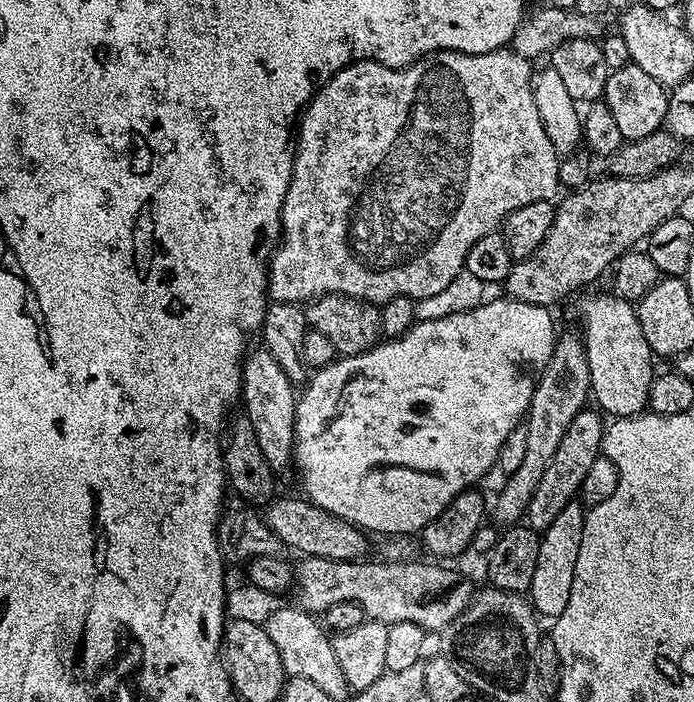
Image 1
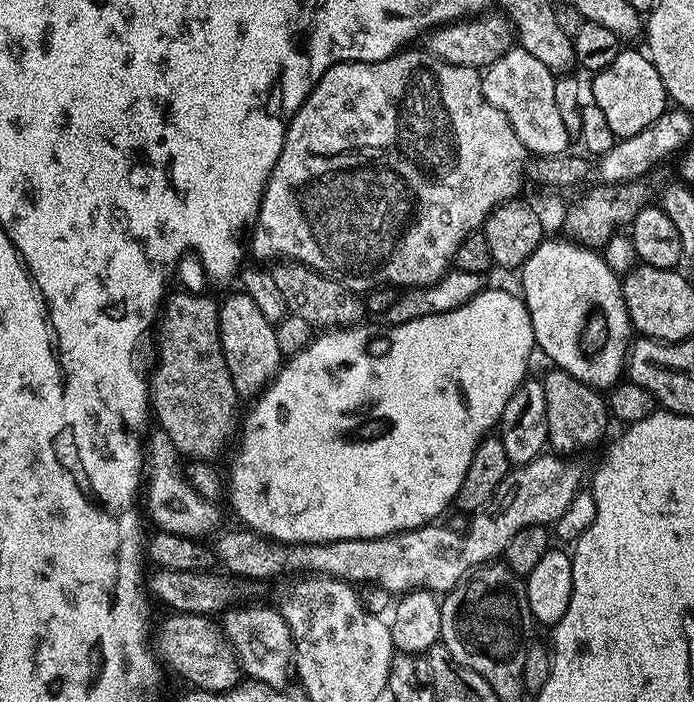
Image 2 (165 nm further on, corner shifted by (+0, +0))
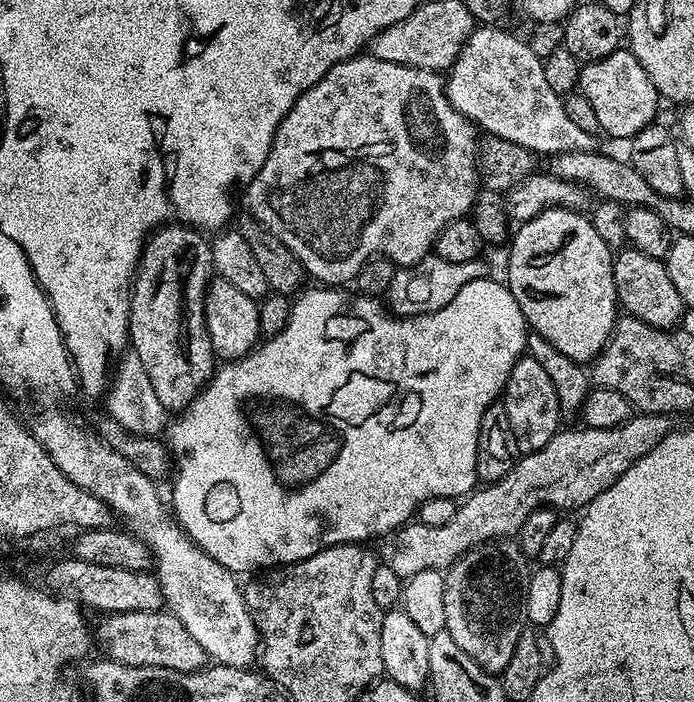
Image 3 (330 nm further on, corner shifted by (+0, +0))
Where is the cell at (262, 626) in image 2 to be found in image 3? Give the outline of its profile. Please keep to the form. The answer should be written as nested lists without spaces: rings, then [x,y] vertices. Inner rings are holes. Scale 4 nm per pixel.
[[[180,525],[168,532],[168,548],[156,548],[151,554],[156,562],[155,575],[160,581],[160,593],[167,611],[190,630],[190,634],[197,640],[198,646],[208,655],[209,661],[225,664],[231,668],[252,668],[257,663],[258,653],[261,651],[260,632],[256,628],[254,618],[244,601],[241,585],[236,585],[237,577],[228,569],[223,568],[210,554],[206,554],[196,547],[191,538],[186,535]]]

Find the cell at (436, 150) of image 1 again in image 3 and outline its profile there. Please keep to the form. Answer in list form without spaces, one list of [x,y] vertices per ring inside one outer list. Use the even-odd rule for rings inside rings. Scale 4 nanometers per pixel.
[[[361,54],[354,56],[350,60],[343,60],[341,64],[336,64],[331,70],[328,71],[324,77],[318,81],[310,90],[306,90],[297,100],[294,102],[294,106],[284,116],[284,121],[276,127],[276,133],[272,139],[272,145],[270,146],[270,154],[266,158],[266,162],[256,172],[256,176],[252,181],[246,185],[246,192],[248,192],[248,204],[250,207],[251,215],[255,216],[257,220],[267,226],[278,238],[282,238],[282,242],[286,242],[286,246],[290,246],[290,250],[298,258],[298,262],[303,266],[305,273],[309,277],[312,276],[313,281],[319,282],[324,286],[344,286],[344,283],[355,281],[358,270],[374,256],[387,256],[389,260],[392,260],[397,266],[407,266],[410,264],[417,264],[419,260],[424,259],[433,251],[438,234],[444,227],[450,222],[455,220],[465,219],[472,211],[472,203],[476,200],[476,193],[478,191],[478,177],[477,177],[477,141],[478,141],[478,128],[473,124],[471,120],[466,119],[458,110],[454,110],[454,106],[448,100],[448,93],[446,91],[446,80],[441,73],[431,72],[425,68],[407,68],[401,64],[395,64],[394,62],[386,62],[385,60],[378,60],[371,54]]]

